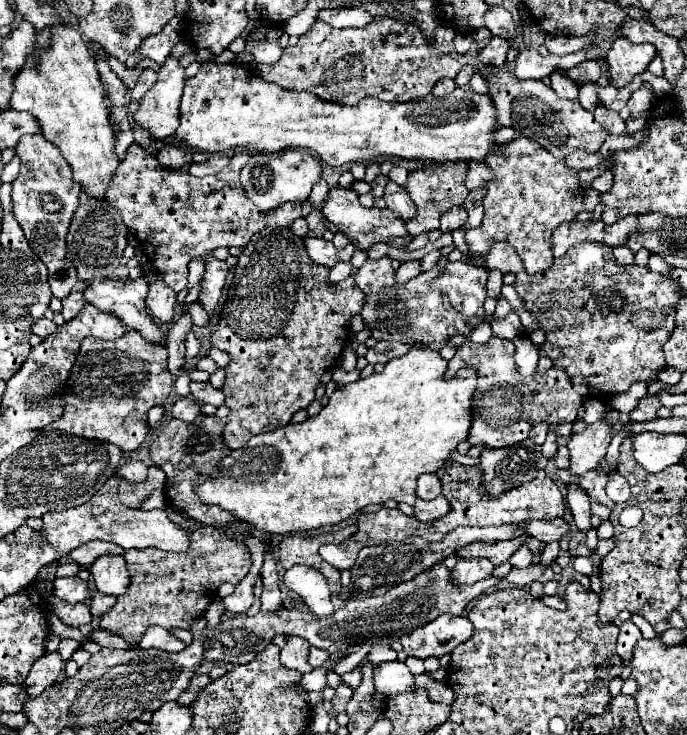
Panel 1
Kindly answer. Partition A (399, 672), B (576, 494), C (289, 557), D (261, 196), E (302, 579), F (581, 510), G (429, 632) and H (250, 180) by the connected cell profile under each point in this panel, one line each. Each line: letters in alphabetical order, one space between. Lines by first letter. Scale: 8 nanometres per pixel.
A
B F
C
D H
E
G

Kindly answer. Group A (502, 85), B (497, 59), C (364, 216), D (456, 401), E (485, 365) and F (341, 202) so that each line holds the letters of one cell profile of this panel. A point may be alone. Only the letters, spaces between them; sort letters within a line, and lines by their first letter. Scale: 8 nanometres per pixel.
A
B
C F
D
E

